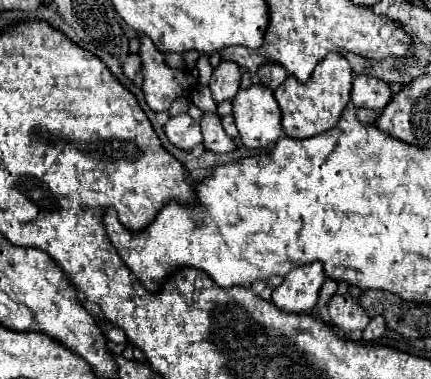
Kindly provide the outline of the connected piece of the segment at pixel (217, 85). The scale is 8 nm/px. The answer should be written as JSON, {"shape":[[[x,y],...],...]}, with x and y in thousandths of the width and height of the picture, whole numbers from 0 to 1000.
{"shape":[[[510,161],[510,172],[497,182],[492,208],[487,208],[487,235],[497,251],[497,266],[524,266],[524,261],[543,261],[552,235],[557,235],[557,177],[543,161]]]}

